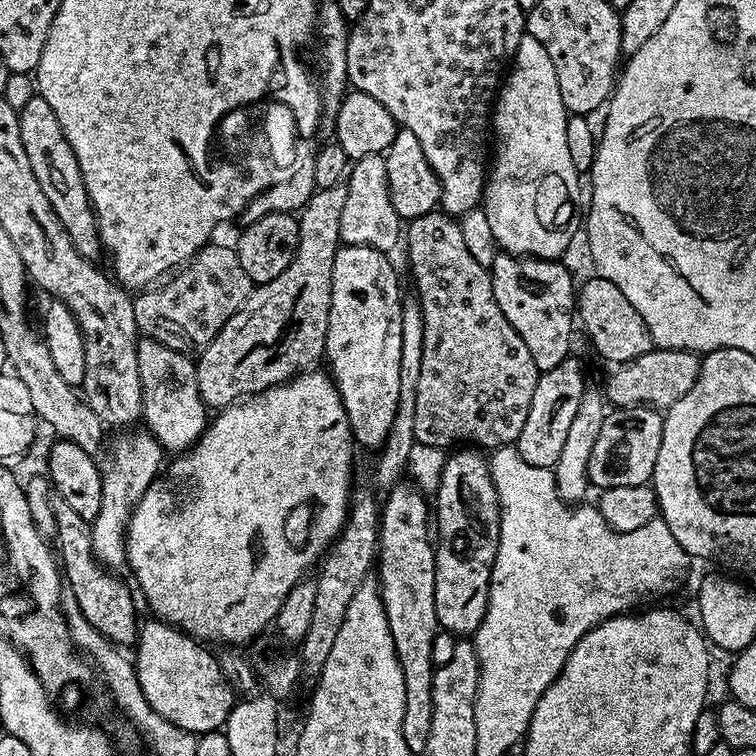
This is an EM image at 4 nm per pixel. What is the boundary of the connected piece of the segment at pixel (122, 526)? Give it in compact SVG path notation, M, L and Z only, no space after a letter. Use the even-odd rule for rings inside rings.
M124 430L116 434L113 440L111 437L110 447L107 449L109 464L105 463L102 468L102 510L98 510L95 520L91 521L92 545L96 551L96 558L109 570L120 570L116 568L125 567L124 537L128 530L128 519L132 516L132 511L135 510L142 494L146 494L148 487L161 475L162 465L166 460L163 446L151 432L134 431L136 430Z

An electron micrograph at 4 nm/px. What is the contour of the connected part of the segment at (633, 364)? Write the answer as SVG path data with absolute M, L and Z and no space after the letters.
M653 348L613 371L615 373L604 385L605 397L616 408L648 405L657 410L667 410L693 388L701 363L697 353L677 348Z

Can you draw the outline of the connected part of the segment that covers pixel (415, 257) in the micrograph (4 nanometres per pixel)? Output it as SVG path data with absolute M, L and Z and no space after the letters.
M437 210L434 212L427 212L422 214L418 218L407 221L406 224L406 244L408 240L408 264L412 267L412 280L416 283L416 294L415 299L419 301L422 322L422 364L421 370L419 371L418 381L418 392L416 396L411 397L410 404L412 404L412 412L410 412L410 419L414 422L414 438L417 444L425 444L426 446L438 446L445 450L451 449L451 444L458 444L454 446L475 446L477 449L483 450L482 448L488 448L487 450L495 450L505 446L515 445L518 434L522 434L522 426L526 426L526 414L530 414L530 402L534 399L534 386L538 386L538 378L540 377L540 368L534 366L534 357L530 355L530 349L526 347L526 342L522 342L522 334L518 334L518 330L514 330L514 326L510 326L510 322L506 322L506 314L502 314L502 306L498 306L498 302L494 298L494 286L492 285L492 274L487 267L484 267L469 253L469 248L466 247L462 240L462 230L460 229L459 223L453 217L445 214L443 211Z

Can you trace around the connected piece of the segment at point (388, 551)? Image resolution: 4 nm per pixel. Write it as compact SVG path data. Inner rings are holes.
M396 483L394 490L383 497L379 509L378 563L374 572L378 577L380 597L386 610L386 622L390 622L394 650L398 652L398 662L402 664L402 682L406 682L402 738L406 738L406 746L418 754L426 750L426 738L430 738L430 722L434 718L433 669L411 668L407 652L418 647L424 636L428 636L424 640L425 650L432 652L436 648L436 640L432 637L438 632L434 610L436 550L430 539L430 516L424 513L421 493L411 483L406 483Z

